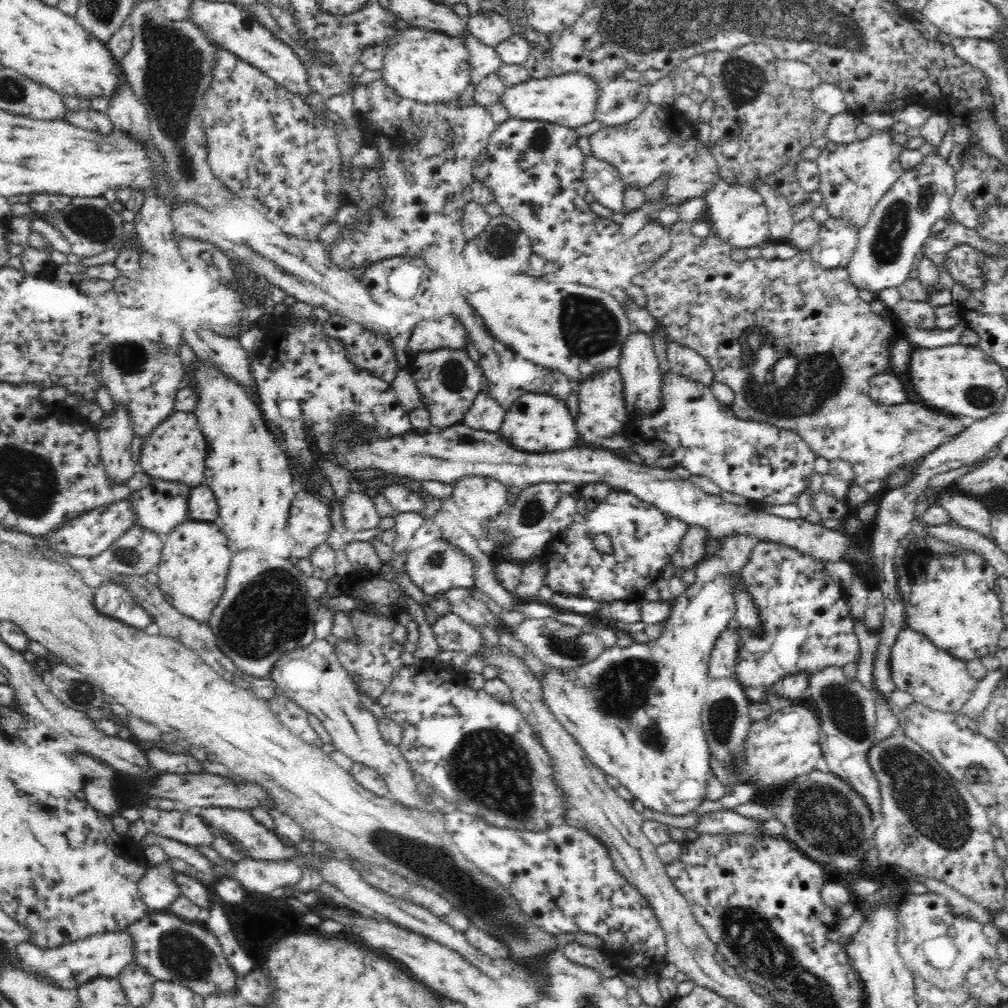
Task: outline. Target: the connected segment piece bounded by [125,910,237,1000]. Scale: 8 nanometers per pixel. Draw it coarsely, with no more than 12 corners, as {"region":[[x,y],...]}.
{"region":[[152,911],[126,926],[133,960],[207,1000],[234,992],[202,923]]}

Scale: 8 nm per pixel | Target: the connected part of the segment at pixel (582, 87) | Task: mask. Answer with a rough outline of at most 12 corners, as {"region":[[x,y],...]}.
{"region":[[579,72],[506,87],[499,115],[584,133],[600,86]]}

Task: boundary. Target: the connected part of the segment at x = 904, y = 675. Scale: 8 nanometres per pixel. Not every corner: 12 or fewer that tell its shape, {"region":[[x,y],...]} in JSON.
{"region":[[908,626],[892,680],[915,702],[961,711],[979,682]]}

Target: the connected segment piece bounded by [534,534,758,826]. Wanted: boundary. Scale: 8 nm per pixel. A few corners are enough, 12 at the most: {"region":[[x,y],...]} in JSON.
{"region":[[716,539],[658,639],[535,665],[545,704],[653,823],[714,802],[700,720],[758,542]]}

